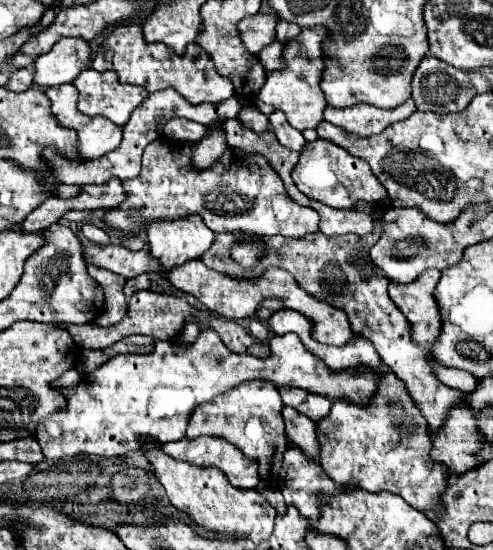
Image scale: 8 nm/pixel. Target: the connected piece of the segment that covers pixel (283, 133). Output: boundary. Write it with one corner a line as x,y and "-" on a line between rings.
271,114
271,126
275,136
279,138
279,142
283,146
287,146
289,150
301,150
301,146
305,144
305,138
299,130
295,130
293,126
287,124
287,118
283,114

